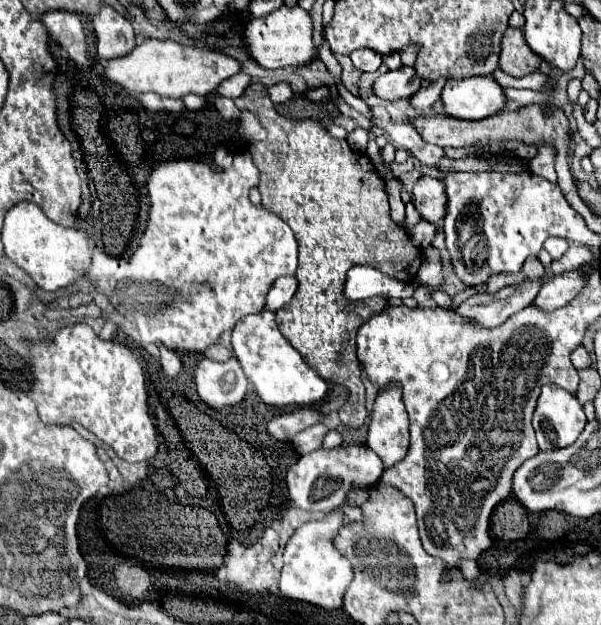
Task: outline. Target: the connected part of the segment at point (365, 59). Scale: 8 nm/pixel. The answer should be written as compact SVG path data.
M356 50L350 54L352 64L362 72L374 72L382 64L382 56L370 50Z

